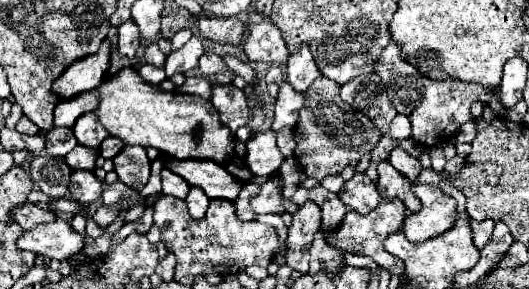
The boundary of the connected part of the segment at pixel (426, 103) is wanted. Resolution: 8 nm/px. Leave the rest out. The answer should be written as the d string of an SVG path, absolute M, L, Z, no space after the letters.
M389 41L389 45L383 49L379 61L375 63L375 73L383 79L397 113L403 113L409 117L411 129L413 129L411 139L415 139L417 143L427 145L427 147L433 147L439 141L441 143L449 141L463 123L477 121L471 113L471 105L475 99L479 99L483 105L487 105L491 99L489 87L475 85L475 83L463 83L457 79L433 81L433 79L419 75L419 71L415 67L411 67L409 63L405 63L401 59L401 49L393 41Z

